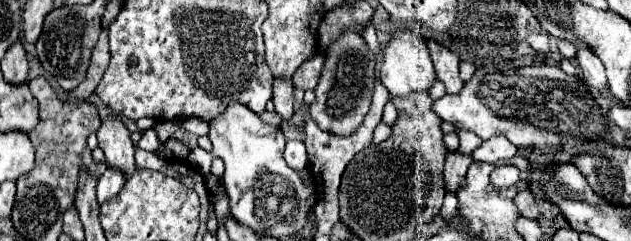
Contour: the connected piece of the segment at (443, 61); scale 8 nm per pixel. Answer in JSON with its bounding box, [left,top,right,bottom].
[427,41,463,95]

